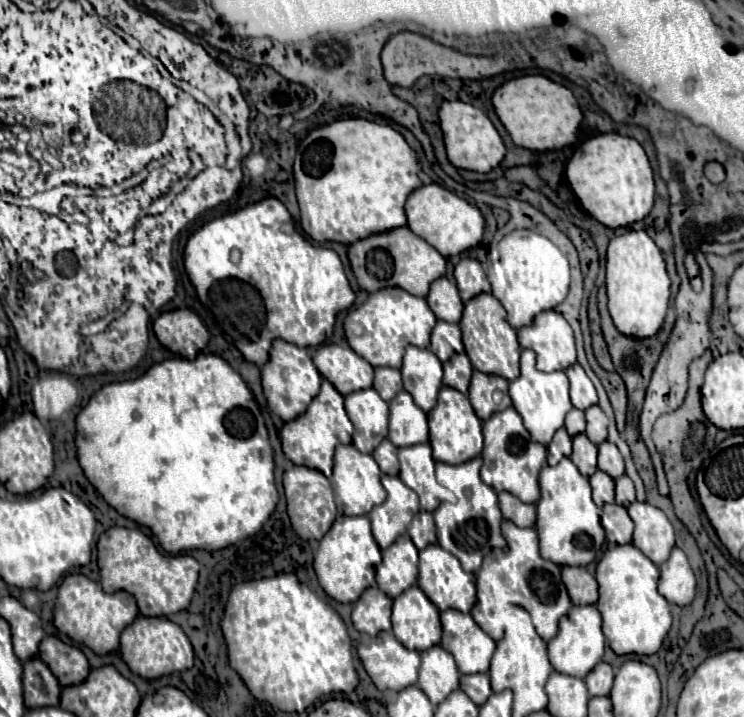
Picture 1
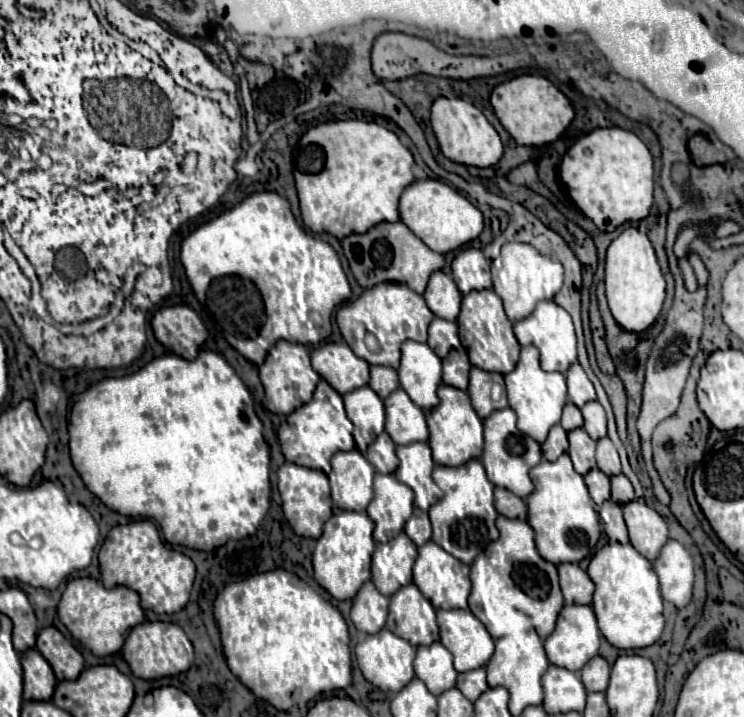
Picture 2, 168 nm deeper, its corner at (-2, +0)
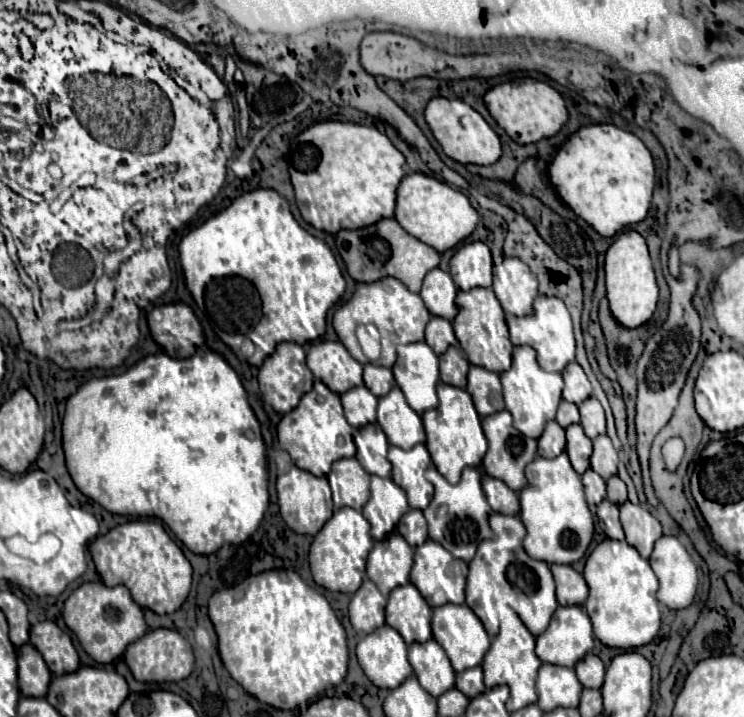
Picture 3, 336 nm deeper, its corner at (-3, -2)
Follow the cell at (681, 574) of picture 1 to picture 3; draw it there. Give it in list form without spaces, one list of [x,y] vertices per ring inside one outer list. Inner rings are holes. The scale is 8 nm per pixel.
[[[671,535],[657,539],[649,565],[659,579],[657,599],[669,609],[685,609],[697,591],[697,567],[685,547]]]

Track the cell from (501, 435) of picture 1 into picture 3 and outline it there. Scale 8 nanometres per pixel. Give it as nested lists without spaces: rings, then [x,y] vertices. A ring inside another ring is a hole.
[[[499,411],[499,413],[493,413],[489,417],[483,417],[481,423],[483,423],[483,433],[487,435],[487,443],[489,443],[489,451],[483,457],[485,473],[495,477],[495,479],[501,479],[513,491],[521,491],[527,485],[523,469],[525,469],[527,463],[531,463],[531,459],[535,459],[535,455],[537,455],[537,441],[531,439],[531,437],[525,437],[523,433],[519,433],[513,427],[509,411]]]

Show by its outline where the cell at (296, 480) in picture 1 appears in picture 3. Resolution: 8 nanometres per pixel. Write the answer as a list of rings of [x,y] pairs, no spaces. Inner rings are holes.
[[[295,465],[277,479],[277,495],[279,495],[279,509],[283,521],[295,533],[301,535],[315,535],[333,513],[333,501],[327,477],[315,477],[309,471],[303,471]]]

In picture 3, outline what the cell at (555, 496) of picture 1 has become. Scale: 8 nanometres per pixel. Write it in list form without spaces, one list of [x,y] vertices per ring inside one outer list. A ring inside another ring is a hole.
[[[561,453],[555,459],[535,457],[525,467],[525,477],[527,477],[527,485],[519,491],[519,503],[521,503],[519,517],[527,529],[527,535],[523,539],[523,549],[533,559],[543,559],[549,565],[551,563],[575,563],[575,561],[579,561],[585,555],[585,551],[593,539],[593,515],[591,515],[587,501],[585,501],[585,495],[583,495],[581,475],[571,467],[567,453]]]

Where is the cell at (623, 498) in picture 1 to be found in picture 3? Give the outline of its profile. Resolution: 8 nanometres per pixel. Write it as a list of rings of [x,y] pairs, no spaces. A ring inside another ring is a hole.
[[[617,475],[607,479],[607,499],[615,505],[621,505],[627,501],[627,487]]]

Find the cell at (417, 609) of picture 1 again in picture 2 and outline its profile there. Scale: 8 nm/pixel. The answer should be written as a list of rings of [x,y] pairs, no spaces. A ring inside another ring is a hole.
[[[414,583],[406,585],[406,589],[398,589],[398,593],[390,597],[386,627],[414,647],[432,645],[440,639],[436,611]]]

